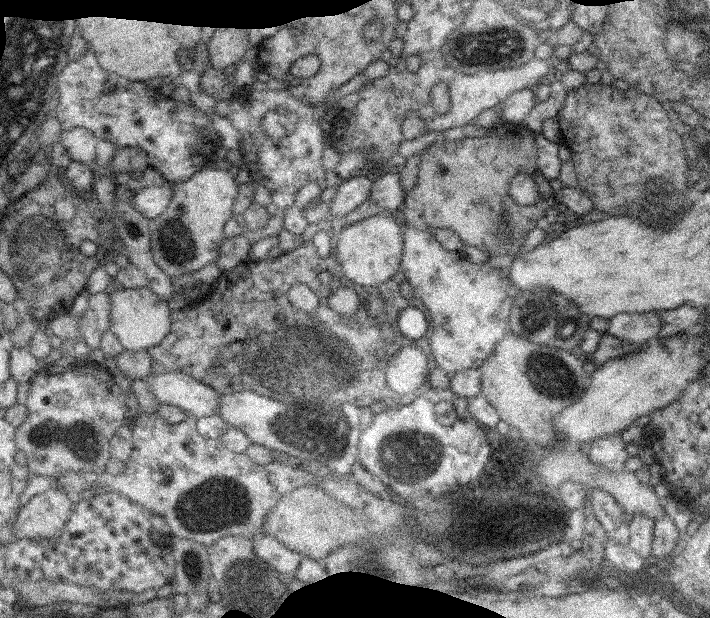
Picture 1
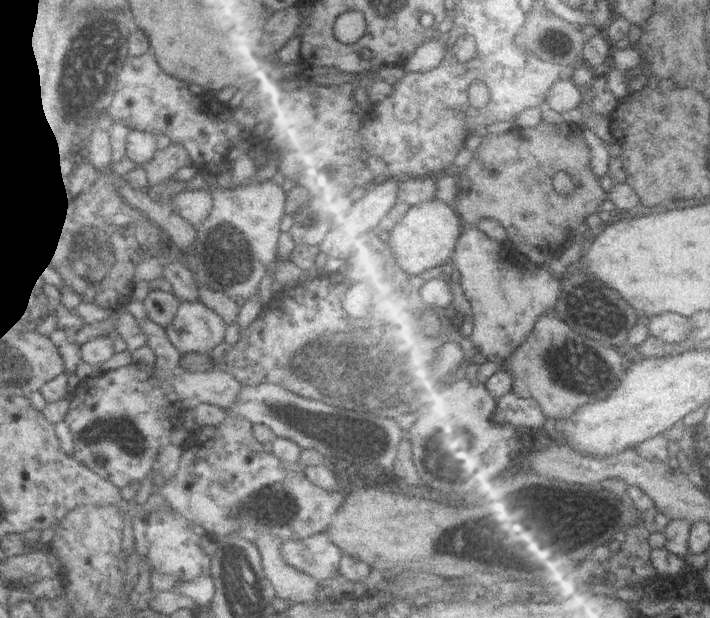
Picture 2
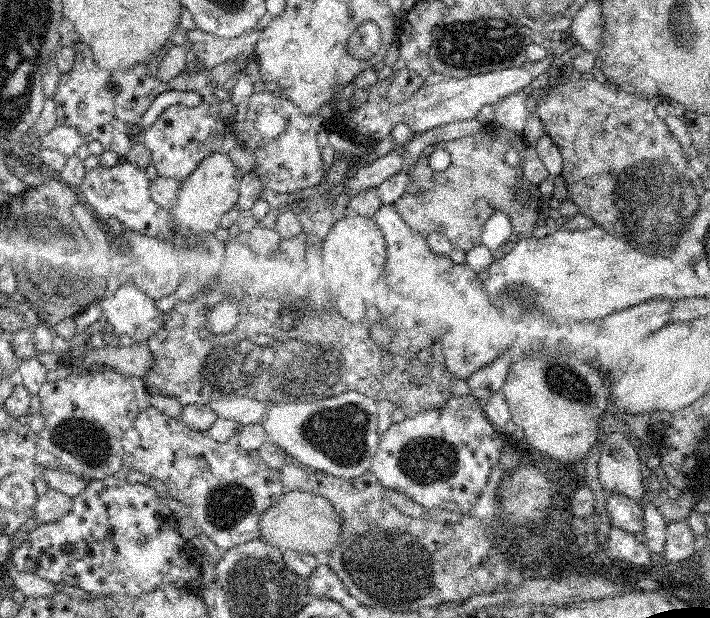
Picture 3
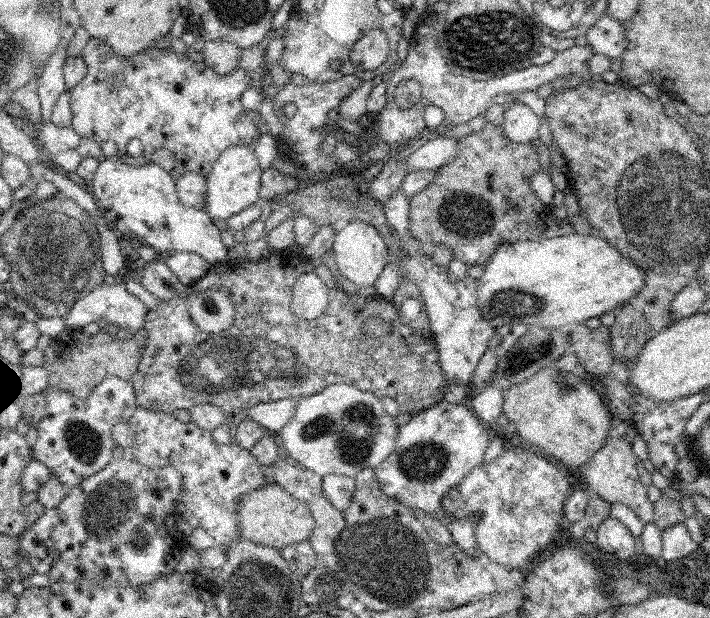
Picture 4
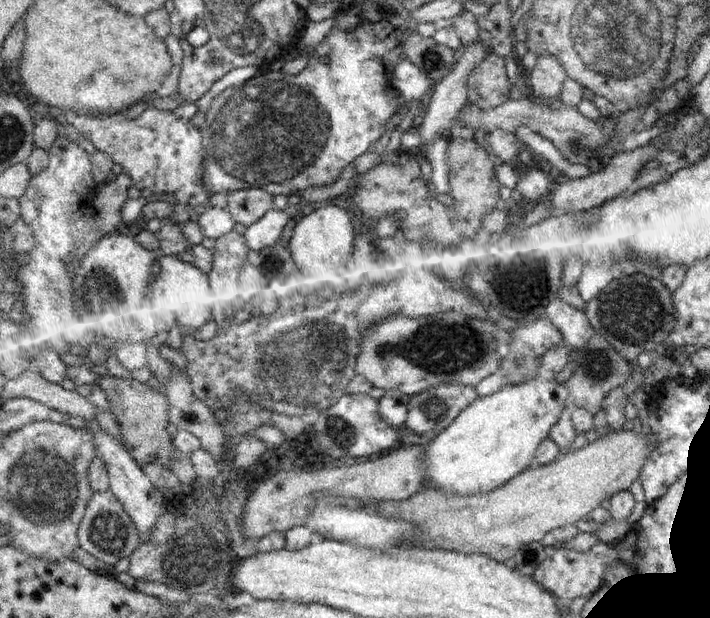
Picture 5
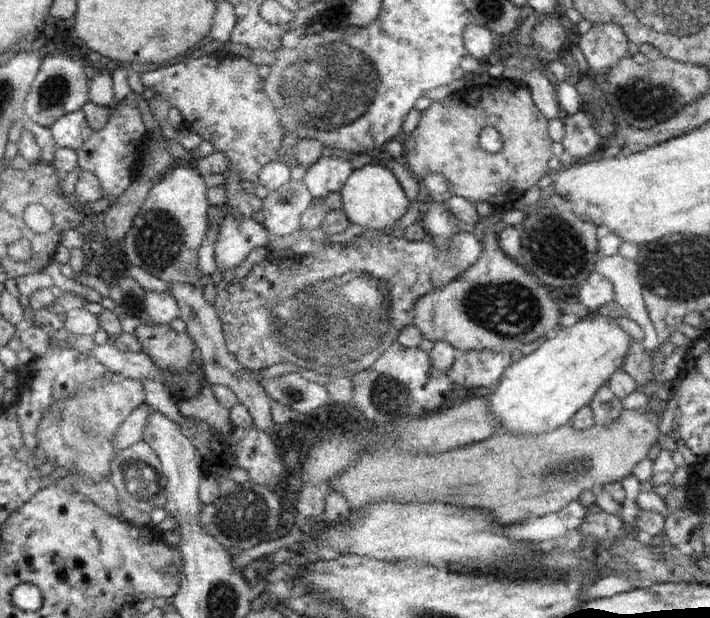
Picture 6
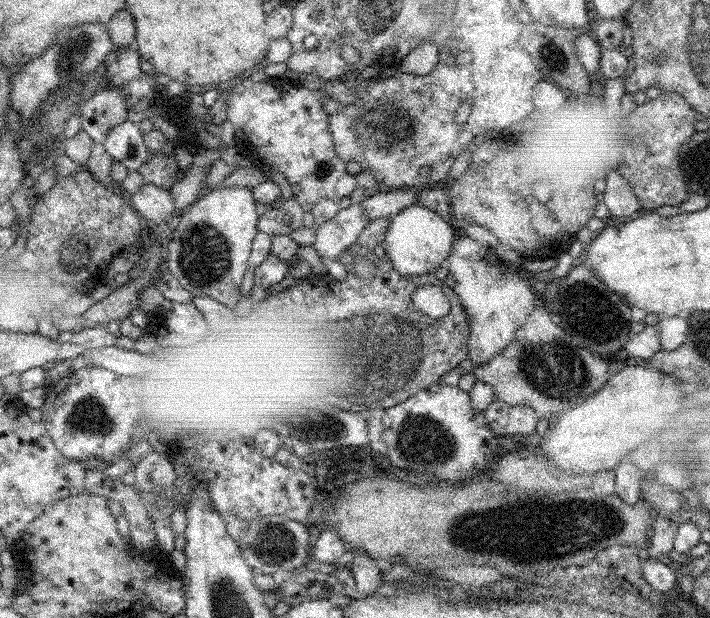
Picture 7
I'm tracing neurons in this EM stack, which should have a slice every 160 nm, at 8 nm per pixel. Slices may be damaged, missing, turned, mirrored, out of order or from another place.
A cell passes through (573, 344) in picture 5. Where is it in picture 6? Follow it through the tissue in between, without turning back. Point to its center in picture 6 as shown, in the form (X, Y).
(623, 273)

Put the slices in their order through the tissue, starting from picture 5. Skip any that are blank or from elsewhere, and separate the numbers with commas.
5, 6, 7, 2, 1, 3, 4

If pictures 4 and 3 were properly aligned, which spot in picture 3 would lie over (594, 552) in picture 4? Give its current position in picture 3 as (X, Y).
(603, 553)

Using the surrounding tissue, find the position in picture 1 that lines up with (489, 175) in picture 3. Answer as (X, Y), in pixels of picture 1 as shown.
(498, 176)

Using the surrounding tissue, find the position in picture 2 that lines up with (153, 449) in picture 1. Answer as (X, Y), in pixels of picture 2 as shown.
(204, 453)

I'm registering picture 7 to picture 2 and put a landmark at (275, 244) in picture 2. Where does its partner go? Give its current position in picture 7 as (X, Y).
(257, 235)

